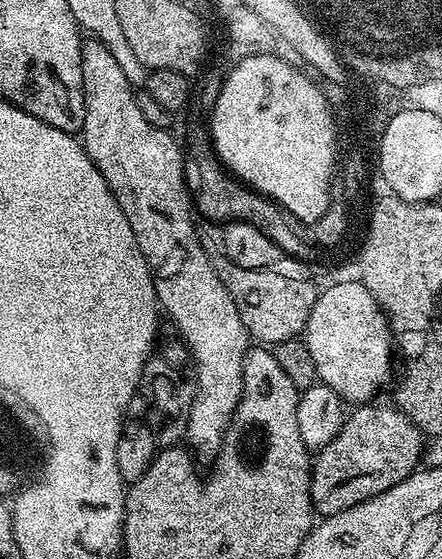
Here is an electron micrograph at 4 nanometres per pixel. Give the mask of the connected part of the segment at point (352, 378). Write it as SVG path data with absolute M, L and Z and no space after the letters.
M342 284L326 288L316 297L316 304L304 327L302 336L304 344L310 349L310 357L314 357L314 369L319 382L324 383L348 405L364 405L376 395L376 390L392 375L392 355L394 359L394 343L390 338L388 317L380 310L379 301L363 287L362 284Z

